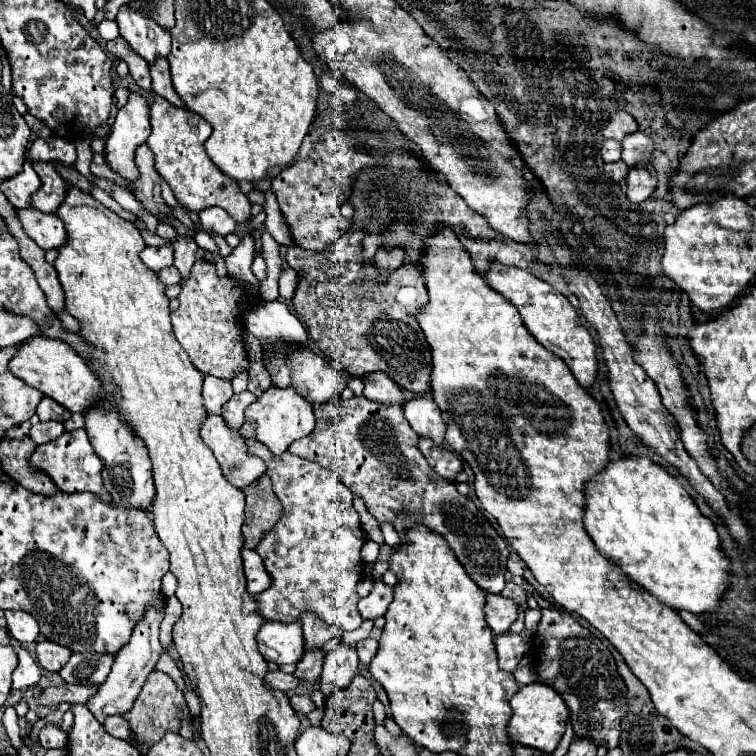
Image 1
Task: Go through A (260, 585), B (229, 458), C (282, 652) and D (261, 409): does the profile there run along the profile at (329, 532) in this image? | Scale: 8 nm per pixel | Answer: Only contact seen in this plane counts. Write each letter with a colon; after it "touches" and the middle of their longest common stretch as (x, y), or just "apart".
A: touches (266, 572)
B: touches (255, 455)
C: touches (280, 621)
D: touches (266, 446)

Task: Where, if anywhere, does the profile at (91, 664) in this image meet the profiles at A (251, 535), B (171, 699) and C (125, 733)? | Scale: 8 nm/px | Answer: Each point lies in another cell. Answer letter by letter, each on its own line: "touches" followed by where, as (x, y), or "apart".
A: apart
B: apart
C: apart

